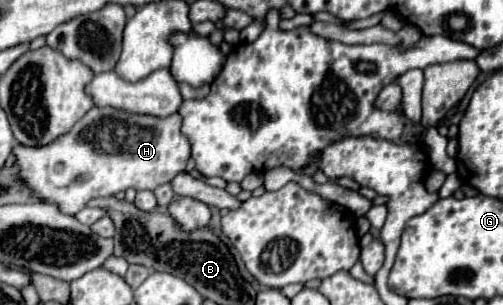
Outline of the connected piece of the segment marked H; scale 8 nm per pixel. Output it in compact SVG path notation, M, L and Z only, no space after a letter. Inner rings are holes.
M92 107L72 129L70 133L62 135L54 145L46 145L42 149L26 149L16 145L16 163L20 165L20 173L24 181L36 191L38 197L56 203L64 213L78 213L90 199L94 197L108 197L116 195L118 191L126 191L128 187L140 189L156 189L162 183L170 183L172 177L186 169L190 157L190 143L180 131L182 119L174 113L170 117L146 117L146 115L130 115L122 109L114 107ZM106 137L114 137L114 145L118 151L106 151L98 145L106 145Z

